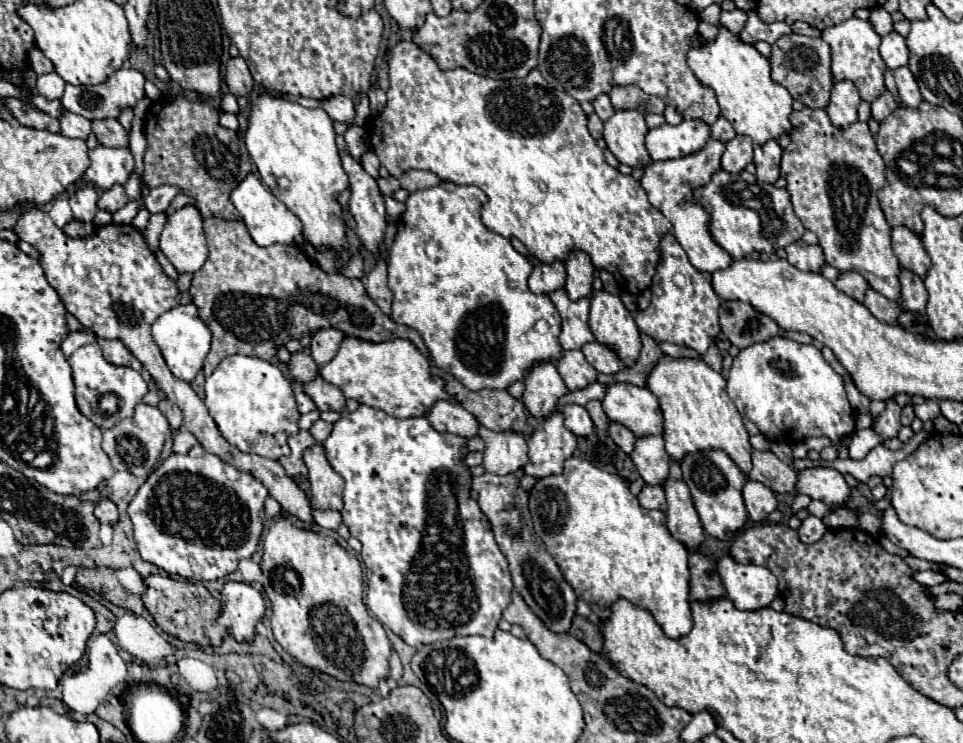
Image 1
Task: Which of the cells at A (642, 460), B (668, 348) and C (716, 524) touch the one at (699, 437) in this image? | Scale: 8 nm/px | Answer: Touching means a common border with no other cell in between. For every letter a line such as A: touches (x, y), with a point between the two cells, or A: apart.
A: touches (665, 448)
B: touches (680, 357)
C: touches (719, 449)

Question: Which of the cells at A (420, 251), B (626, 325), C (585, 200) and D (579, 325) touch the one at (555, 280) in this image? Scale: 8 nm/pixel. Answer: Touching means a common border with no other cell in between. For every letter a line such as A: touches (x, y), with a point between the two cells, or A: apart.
A: touches (529, 286)
B: apart
C: touches (553, 260)
D: touches (555, 290)

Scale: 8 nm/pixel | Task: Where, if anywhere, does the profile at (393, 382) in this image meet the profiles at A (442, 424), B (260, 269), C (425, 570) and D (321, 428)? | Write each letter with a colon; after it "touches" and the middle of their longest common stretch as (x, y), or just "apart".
A: touches (439, 399)
B: touches (392, 339)
C: touches (389, 413)
D: apart

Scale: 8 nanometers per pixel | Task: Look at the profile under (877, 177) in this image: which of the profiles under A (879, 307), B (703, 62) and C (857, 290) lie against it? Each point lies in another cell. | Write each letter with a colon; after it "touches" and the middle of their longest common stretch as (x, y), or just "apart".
A: touches (884, 295)
B: touches (789, 121)
C: touches (859, 273)

